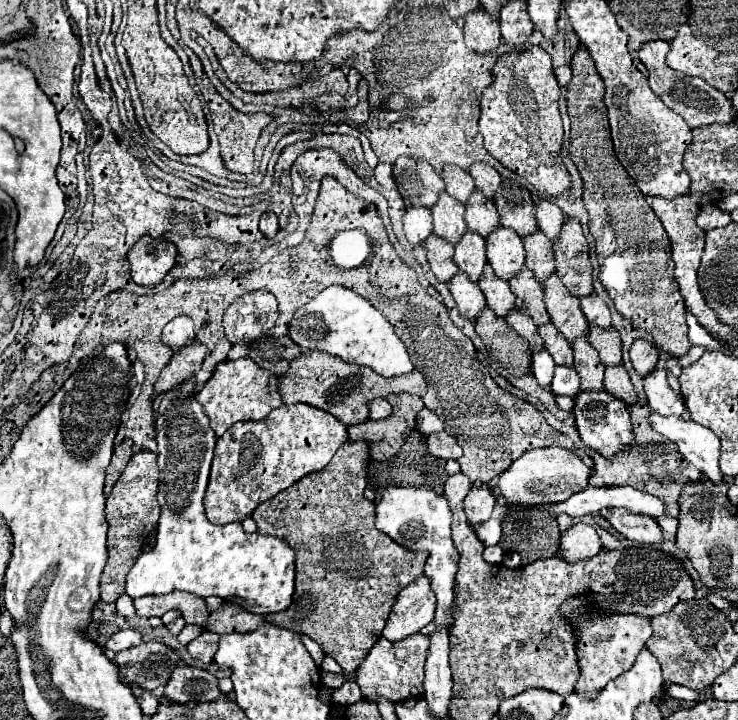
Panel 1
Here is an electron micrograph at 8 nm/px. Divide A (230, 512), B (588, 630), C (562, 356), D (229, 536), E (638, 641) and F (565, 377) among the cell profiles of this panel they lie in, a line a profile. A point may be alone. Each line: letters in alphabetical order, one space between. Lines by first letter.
A
B E
C
D
F

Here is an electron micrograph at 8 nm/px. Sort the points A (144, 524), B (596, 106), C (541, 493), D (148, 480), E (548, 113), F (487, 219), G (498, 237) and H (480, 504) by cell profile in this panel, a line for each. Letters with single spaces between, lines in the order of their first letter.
A D
B
C
E
F
G
H

